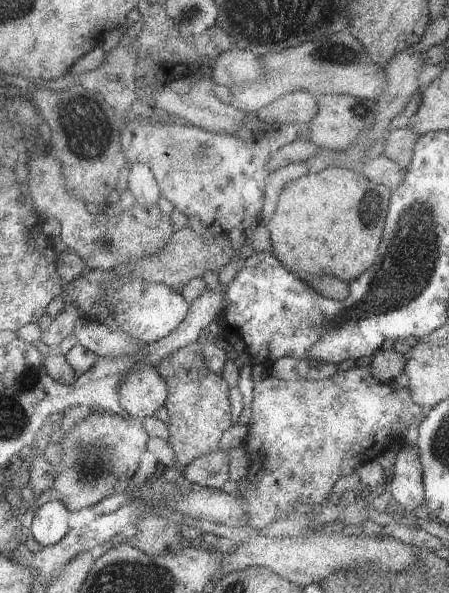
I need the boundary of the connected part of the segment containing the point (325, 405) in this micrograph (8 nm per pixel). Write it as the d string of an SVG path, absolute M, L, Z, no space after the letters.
M358 362L350 370L334 373L328 379L317 381L307 378L285 381L266 373L260 382L253 384L251 393L251 418L238 440L238 444L244 446L243 449L252 458L252 464L248 468L250 480L237 482L235 491L231 493L248 502L248 526L258 530L282 516L292 516L292 502L322 502L341 476L352 475L355 468L373 458L374 446L376 442L380 442L380 430L383 429L384 432L384 446L388 446L390 435L394 435L390 430L392 424L402 420L408 426L415 418L420 422L426 412L412 402L407 388L400 389L395 382L380 383L368 372L366 362Z

